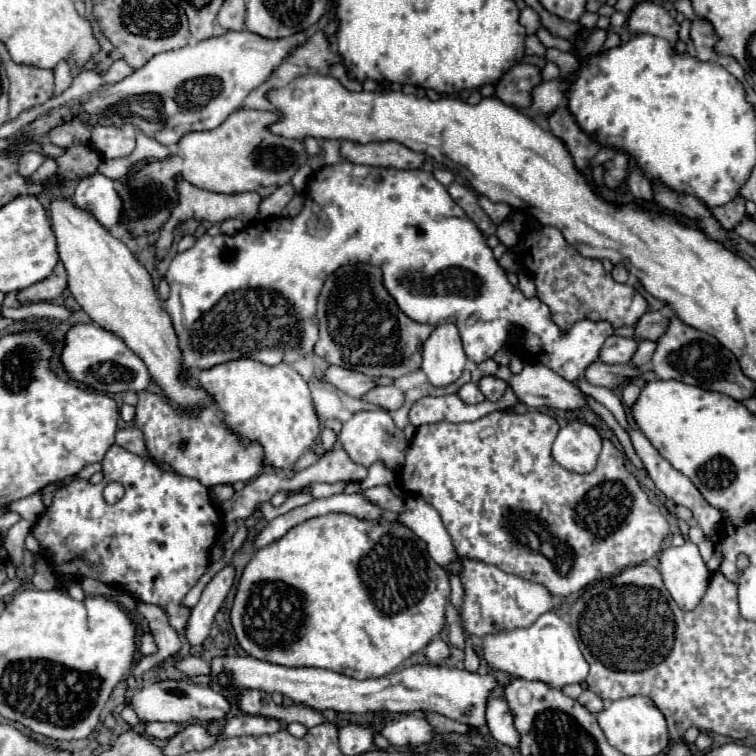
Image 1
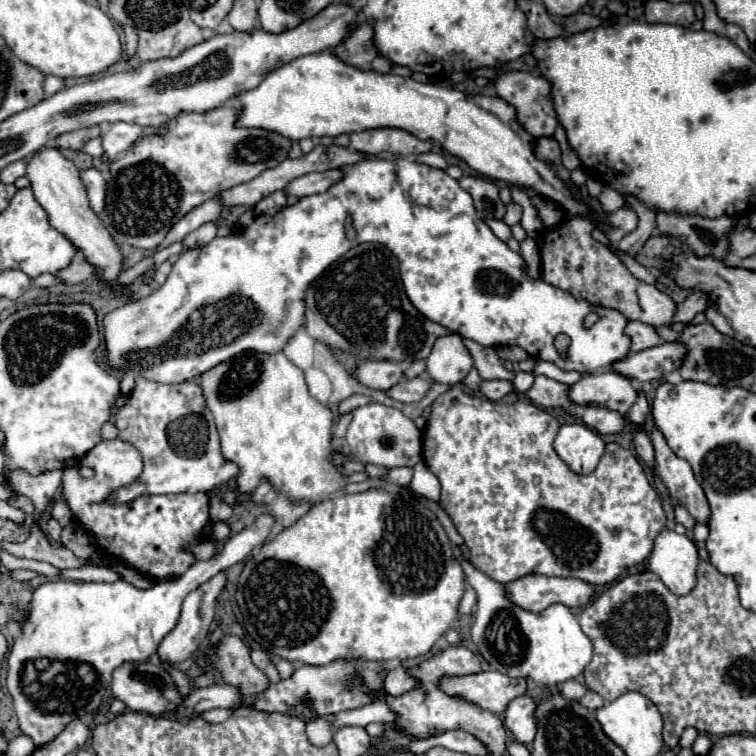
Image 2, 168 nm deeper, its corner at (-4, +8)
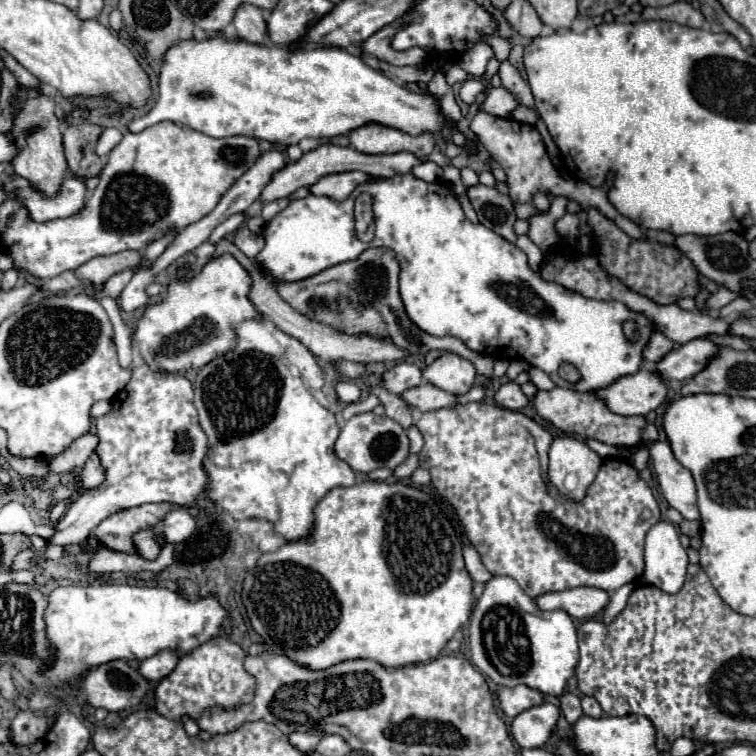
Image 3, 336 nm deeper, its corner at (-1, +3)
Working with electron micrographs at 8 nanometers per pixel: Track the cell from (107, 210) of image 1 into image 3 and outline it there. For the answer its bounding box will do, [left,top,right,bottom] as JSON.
[4,176,88,222]

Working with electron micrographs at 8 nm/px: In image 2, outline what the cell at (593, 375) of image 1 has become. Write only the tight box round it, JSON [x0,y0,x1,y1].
[613,343,687,383]

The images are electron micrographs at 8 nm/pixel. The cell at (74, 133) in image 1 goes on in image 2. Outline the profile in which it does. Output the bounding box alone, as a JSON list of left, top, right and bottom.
[57,127,99,151]

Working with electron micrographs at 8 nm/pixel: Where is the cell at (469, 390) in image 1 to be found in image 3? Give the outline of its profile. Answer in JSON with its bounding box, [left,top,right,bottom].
[494,382,528,410]

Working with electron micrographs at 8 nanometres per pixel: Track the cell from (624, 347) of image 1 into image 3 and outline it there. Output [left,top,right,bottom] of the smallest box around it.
[642,330,674,362]

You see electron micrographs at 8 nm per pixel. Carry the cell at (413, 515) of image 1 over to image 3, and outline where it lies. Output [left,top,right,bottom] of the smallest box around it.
[468,576,580,696]

